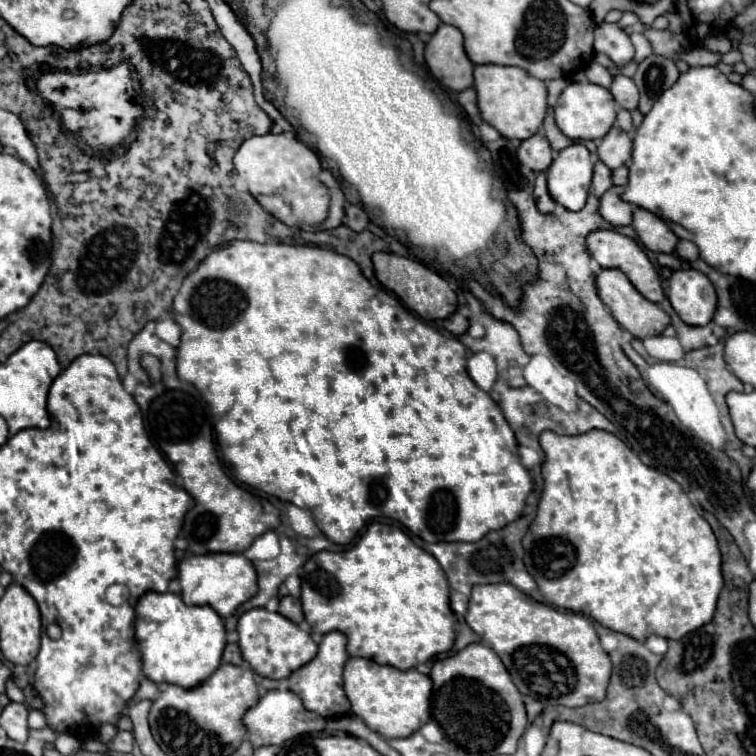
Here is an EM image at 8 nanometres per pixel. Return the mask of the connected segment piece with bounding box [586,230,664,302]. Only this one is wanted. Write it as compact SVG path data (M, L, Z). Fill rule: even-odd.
M596 230L596 232L588 234L586 250L602 268L618 268L618 270L622 270L628 276L628 280L634 284L634 288L646 300L660 302L664 298L664 292L662 292L662 286L660 286L660 280L658 280L658 274L656 274L654 266L650 264L650 260L644 254L644 250L632 238L622 236L622 234L614 232L614 230Z

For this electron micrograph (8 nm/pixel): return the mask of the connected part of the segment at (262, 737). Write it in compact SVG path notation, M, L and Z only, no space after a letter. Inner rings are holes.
M270 690L270 692L266 692L266 696L260 698L260 702L256 706L252 706L246 712L244 726L248 728L250 742L254 746L262 746L262 744L282 744L300 734L322 732L326 728L326 718L322 718L320 714L314 714L314 712L306 712L300 698L294 692Z

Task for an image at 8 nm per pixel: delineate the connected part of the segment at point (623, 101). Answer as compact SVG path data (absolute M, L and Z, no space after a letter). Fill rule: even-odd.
M618 74L614 78L614 82L610 86L610 94L626 110L634 110L638 106L638 88L634 86L634 80L624 74Z

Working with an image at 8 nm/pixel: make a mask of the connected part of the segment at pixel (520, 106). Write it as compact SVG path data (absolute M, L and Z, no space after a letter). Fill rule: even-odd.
M474 66L474 90L478 94L478 108L482 120L494 126L504 138L530 138L540 128L548 110L546 84L516 66Z

